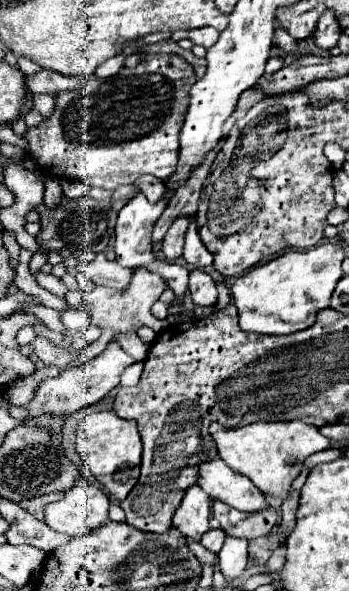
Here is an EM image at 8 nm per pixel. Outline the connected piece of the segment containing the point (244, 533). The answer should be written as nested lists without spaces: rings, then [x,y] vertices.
[[[213,501],[213,517],[221,523],[227,535],[247,541],[269,533],[277,525],[277,511],[273,507],[261,513],[241,513],[221,501]]]

